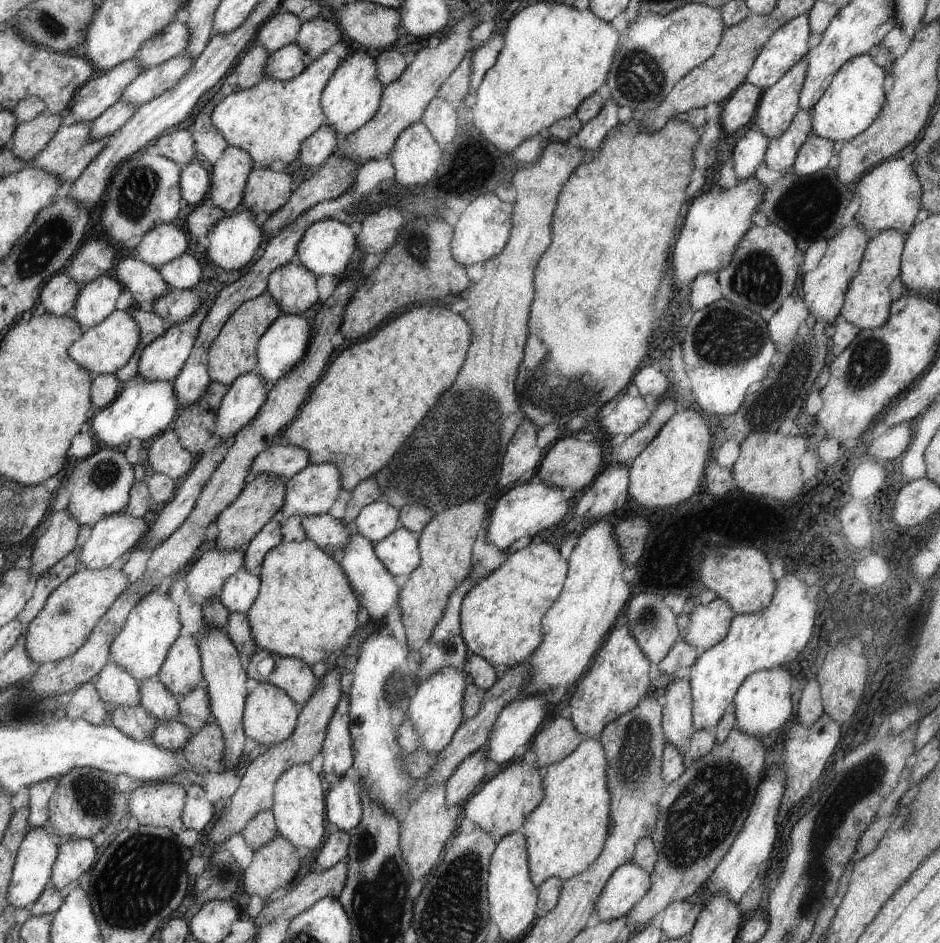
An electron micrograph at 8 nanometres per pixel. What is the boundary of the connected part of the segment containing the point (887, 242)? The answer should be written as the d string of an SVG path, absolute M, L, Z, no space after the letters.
M886 229L870 238L861 260L860 270L846 291L845 304L840 317L829 328L829 336L836 346L834 350L844 350L856 338L861 329L875 329L888 322L888 308L892 302L890 300L890 284L894 278L898 278L898 274L901 274L900 254L904 254L902 246L905 246L902 235L896 229Z

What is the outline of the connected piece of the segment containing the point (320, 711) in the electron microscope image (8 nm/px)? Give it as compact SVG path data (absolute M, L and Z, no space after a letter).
M340 662L331 664L329 672L322 677L321 687L315 690L316 694L312 696L302 709L301 716L298 719L296 730L290 735L289 739L281 742L279 745L272 745L264 754L258 755L251 766L248 766L246 773L240 780L238 790L228 800L231 802L228 807L225 807L220 818L216 820L212 830L210 830L209 838L212 844L222 844L231 836L243 834L246 825L259 812L272 810L273 796L276 791L276 782L284 775L290 767L294 765L303 765L312 762L312 758L321 752L329 722L333 718L337 704L344 695L340 688L340 677L342 676L343 668Z

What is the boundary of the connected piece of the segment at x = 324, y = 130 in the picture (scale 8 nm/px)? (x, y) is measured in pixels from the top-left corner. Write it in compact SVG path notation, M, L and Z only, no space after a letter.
M329 124L314 131L308 139L302 143L301 162L316 170L330 156L334 155L340 137Z

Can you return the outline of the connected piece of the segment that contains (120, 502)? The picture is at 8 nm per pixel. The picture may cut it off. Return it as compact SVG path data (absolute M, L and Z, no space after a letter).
M99 446L92 456L81 460L65 482L69 485L70 498L67 505L71 517L80 525L94 526L99 520L122 513L133 488L134 470L120 450Z

